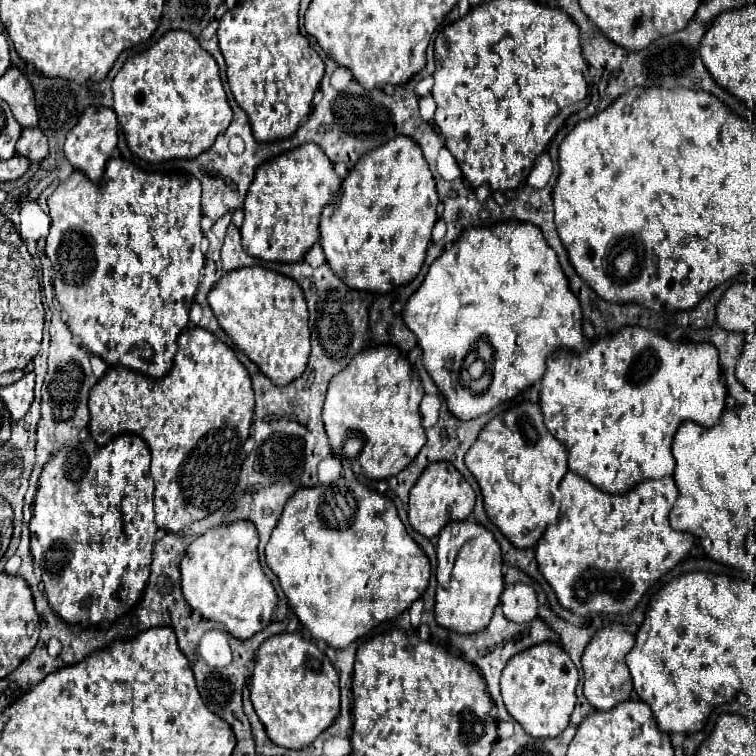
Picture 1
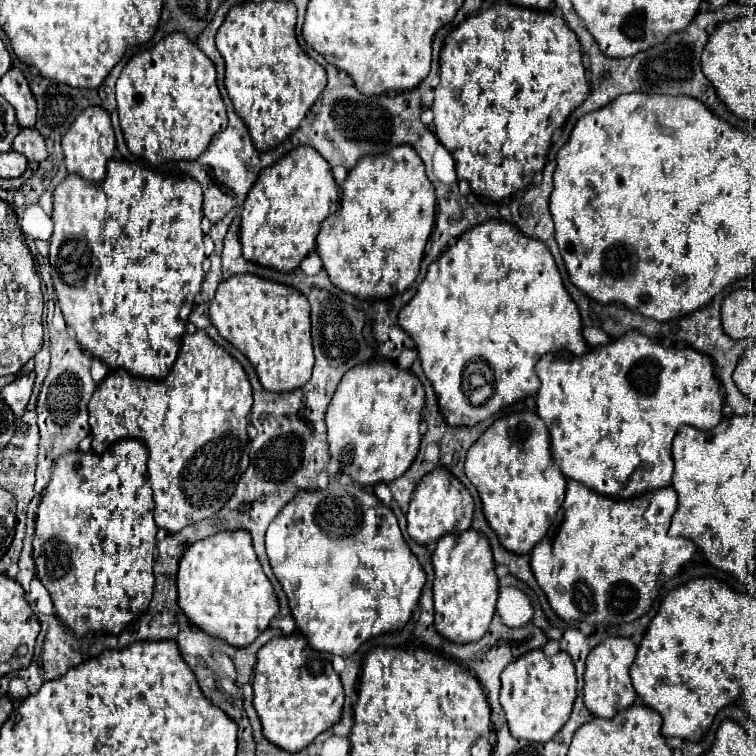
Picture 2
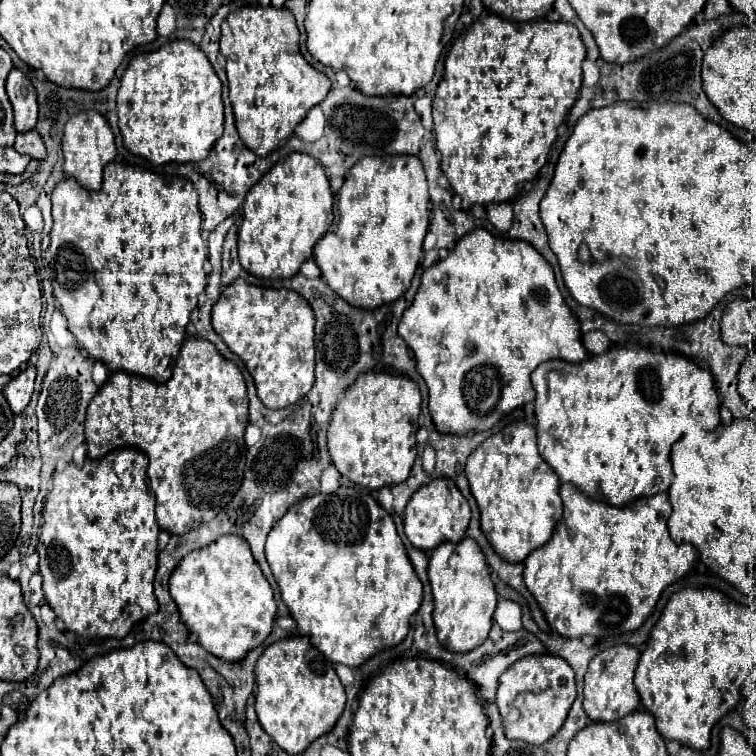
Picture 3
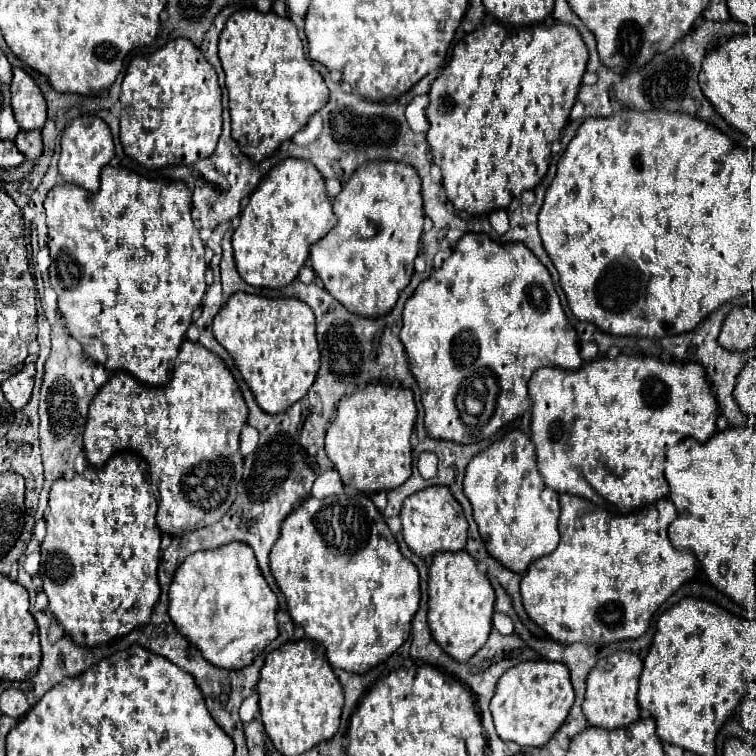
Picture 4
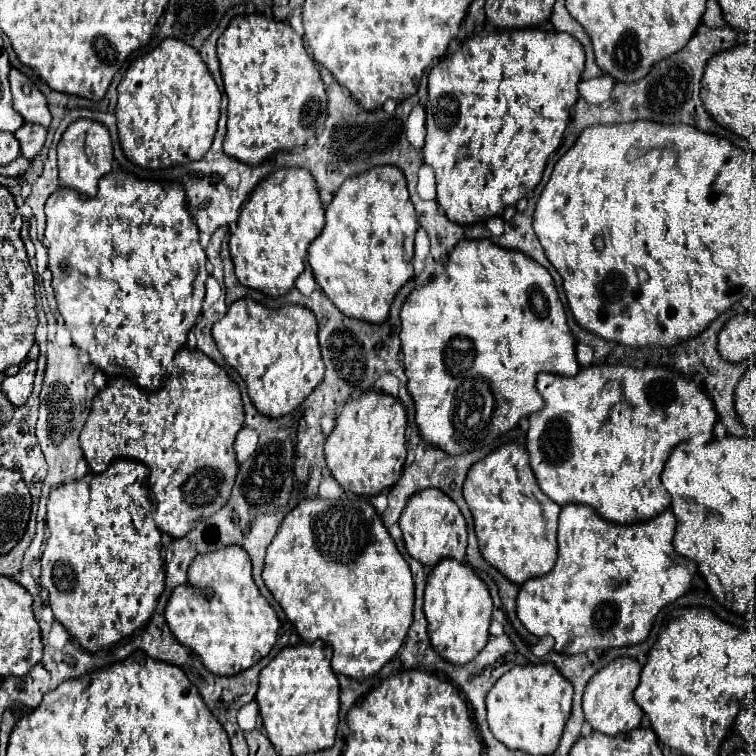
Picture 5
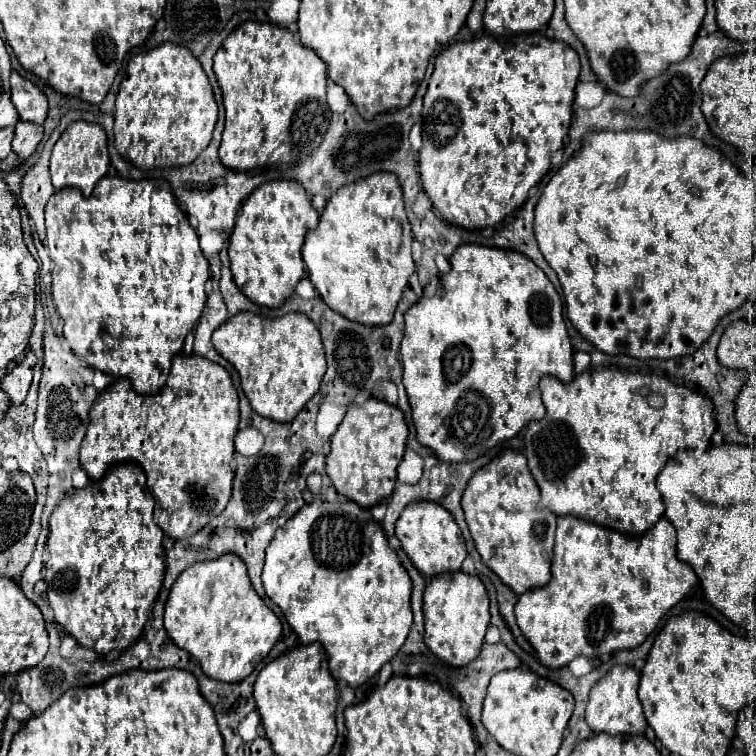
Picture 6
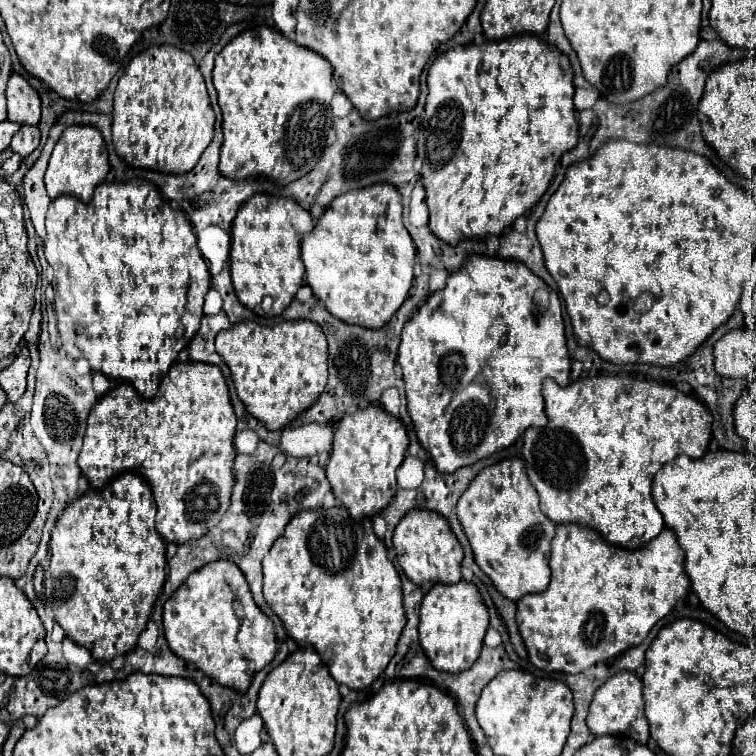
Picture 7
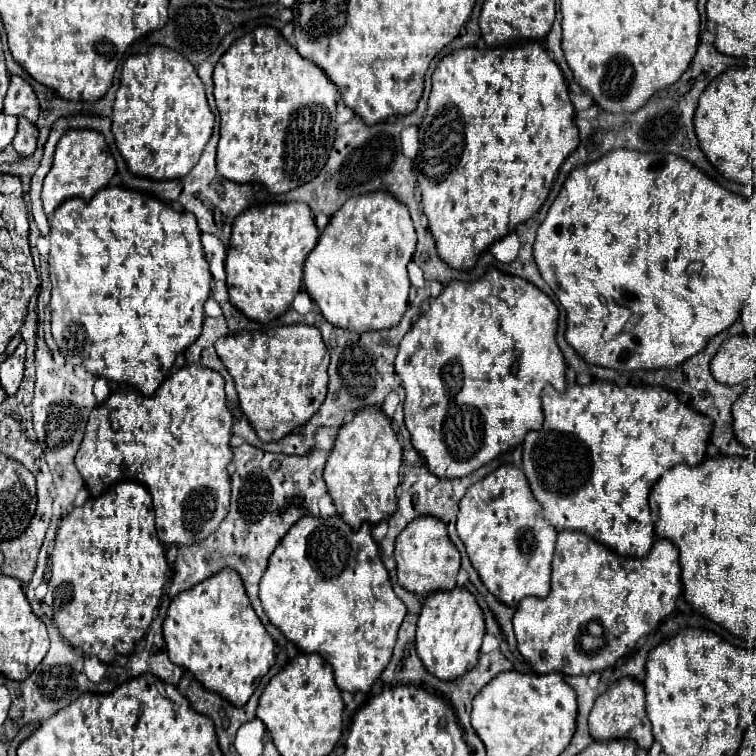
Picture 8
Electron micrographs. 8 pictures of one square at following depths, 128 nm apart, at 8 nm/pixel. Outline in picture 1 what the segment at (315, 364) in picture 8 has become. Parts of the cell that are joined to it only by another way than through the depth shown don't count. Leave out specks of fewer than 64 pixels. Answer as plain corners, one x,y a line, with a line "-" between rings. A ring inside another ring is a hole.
260,266
232,270
210,290
208,304
220,328
276,386
290,384
304,374
310,356
308,308
302,288
292,278

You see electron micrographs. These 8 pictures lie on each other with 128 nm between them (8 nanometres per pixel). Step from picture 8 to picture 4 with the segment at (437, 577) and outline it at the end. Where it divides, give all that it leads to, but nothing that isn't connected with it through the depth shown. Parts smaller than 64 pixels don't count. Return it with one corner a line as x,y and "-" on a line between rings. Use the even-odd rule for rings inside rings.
428,486
408,496
408,500
404,500
400,520
402,520
404,542
420,558
428,558
436,552
460,552
466,546
468,522
462,514
462,506
446,486

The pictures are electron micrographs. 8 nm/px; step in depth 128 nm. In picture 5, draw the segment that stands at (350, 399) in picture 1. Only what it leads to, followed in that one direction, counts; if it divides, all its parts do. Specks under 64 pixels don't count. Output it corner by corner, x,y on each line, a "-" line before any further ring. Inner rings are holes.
364,392
360,398
354,398
344,404
342,412
336,418
336,426
324,444
326,464
336,478
336,482
354,494
360,496
376,496
388,488
392,488
402,476
404,458
406,458
406,408
394,396
384,392

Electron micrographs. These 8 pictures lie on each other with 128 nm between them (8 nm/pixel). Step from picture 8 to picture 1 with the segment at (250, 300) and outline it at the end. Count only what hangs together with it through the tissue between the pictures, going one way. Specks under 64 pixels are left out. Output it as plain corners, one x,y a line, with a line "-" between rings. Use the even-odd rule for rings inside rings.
302,144
300,148
294,148
290,152
284,152
270,162
264,162
254,176
254,182
248,190
246,202
244,202
244,224
240,228
242,234
242,248
262,260
270,262
284,262
294,264
304,260
306,252
312,248
314,242
318,242
318,224
320,224
320,212
322,206
330,204
336,194
340,192
342,180
334,172
334,164
324,156
324,150
316,144

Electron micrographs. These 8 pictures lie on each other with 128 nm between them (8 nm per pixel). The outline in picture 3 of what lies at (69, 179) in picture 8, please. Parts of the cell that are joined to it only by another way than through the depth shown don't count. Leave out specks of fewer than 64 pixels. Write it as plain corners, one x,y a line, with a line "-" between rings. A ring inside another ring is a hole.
88,110
88,112
80,112
80,114
72,116
64,128
62,150
64,150
64,172
66,172
66,176
74,178
82,188
98,190
102,186
104,166
108,162
112,162
116,156
114,134
112,134
108,120
96,110

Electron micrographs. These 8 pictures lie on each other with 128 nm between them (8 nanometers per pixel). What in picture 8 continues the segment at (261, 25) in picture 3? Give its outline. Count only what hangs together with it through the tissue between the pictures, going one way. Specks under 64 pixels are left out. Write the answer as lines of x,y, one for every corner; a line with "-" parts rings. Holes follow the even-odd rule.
260,26
252,34
238,38
226,50
226,54
218,60
218,64
214,68
214,98
216,98
218,112
220,112
220,142
218,142
218,154
216,154
216,168
218,168
220,176
224,176
228,180
236,180
238,184
260,182
268,188
270,194
284,194
284,192
290,192
290,190
314,180
318,176
318,172
324,168
324,164
330,156
332,144
336,140
336,96
338,96
338,90
328,80
328,76
320,68
316,68
316,64
310,64
310,60
302,58
296,52
296,48
290,46
278,30
274,30
270,26

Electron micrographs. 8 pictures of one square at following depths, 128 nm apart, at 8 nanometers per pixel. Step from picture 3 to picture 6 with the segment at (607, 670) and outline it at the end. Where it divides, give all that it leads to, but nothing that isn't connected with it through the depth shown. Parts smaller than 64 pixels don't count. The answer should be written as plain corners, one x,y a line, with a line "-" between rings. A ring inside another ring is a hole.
626,664
614,666
602,680
592,686
590,702
586,708
586,722
594,732
606,734
644,734
646,718
642,714
642,704
638,700
638,684
640,674

